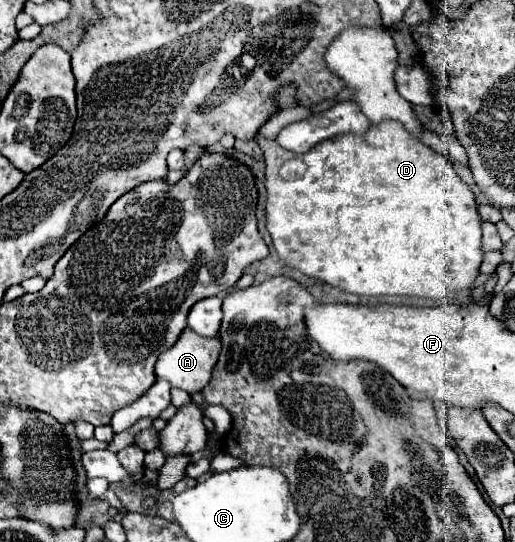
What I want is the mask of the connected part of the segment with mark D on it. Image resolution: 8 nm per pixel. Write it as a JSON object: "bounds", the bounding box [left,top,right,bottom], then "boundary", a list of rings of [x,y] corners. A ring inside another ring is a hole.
{"bounds":[254,122,482,304],"boundary":[[[386,122],[386,124],[378,124],[378,128],[370,126],[370,130],[366,130],[362,136],[338,136],[338,140],[326,140],[326,144],[320,144],[318,148],[312,148],[310,152],[306,152],[306,156],[294,156],[292,152],[282,150],[274,140],[266,140],[264,136],[256,134],[254,136],[256,144],[262,148],[264,158],[266,158],[266,190],[268,190],[268,204],[266,204],[266,228],[274,240],[274,250],[280,256],[280,260],[284,260],[290,268],[306,274],[308,278],[314,278],[322,284],[340,288],[348,294],[356,294],[356,296],[370,296],[370,298],[426,298],[432,302],[454,302],[454,304],[470,304],[472,300],[472,284],[476,280],[476,276],[480,274],[480,264],[482,264],[482,230],[480,230],[480,216],[478,216],[478,206],[474,200],[474,194],[470,190],[470,186],[456,174],[452,162],[434,152],[432,148],[424,146],[424,144],[414,144],[414,140],[410,140],[410,134],[406,132],[406,128],[402,128],[402,124],[394,124],[394,122]],[[290,158],[298,158],[306,164],[306,172],[300,178],[294,180],[284,180],[278,170],[280,166],[290,160]]]}

